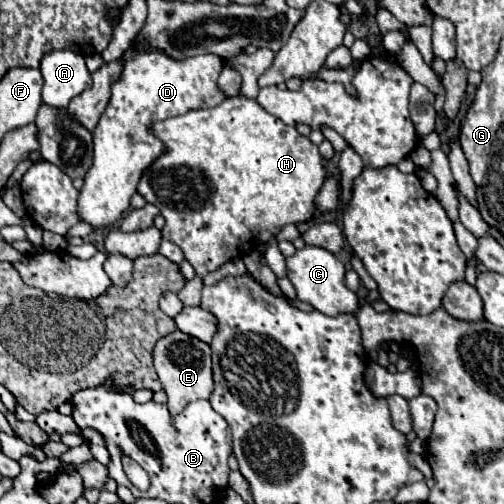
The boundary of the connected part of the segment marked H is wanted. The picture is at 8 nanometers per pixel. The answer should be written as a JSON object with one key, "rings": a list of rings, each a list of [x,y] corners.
{"rings":[[[229,96],[215,108],[191,110],[183,116],[153,122],[151,132],[163,140],[165,152],[143,172],[137,192],[161,210],[165,218],[161,234],[177,246],[181,244],[185,258],[195,268],[195,278],[179,292],[179,300],[185,306],[199,306],[203,276],[211,270],[217,270],[229,258],[243,256],[251,250],[251,244],[265,244],[285,224],[311,220],[315,196],[325,180],[325,160],[309,138],[271,116],[255,98]]]}

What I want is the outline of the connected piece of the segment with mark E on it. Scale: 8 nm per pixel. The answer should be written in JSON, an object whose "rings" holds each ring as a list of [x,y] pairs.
{"rings":[[[175,330],[155,344],[153,362],[155,362],[157,376],[163,384],[163,390],[167,394],[167,408],[169,408],[171,416],[181,414],[189,402],[199,400],[199,398],[207,400],[211,396],[213,378],[211,378],[211,348],[209,348],[209,344],[203,344],[197,338]]]}

